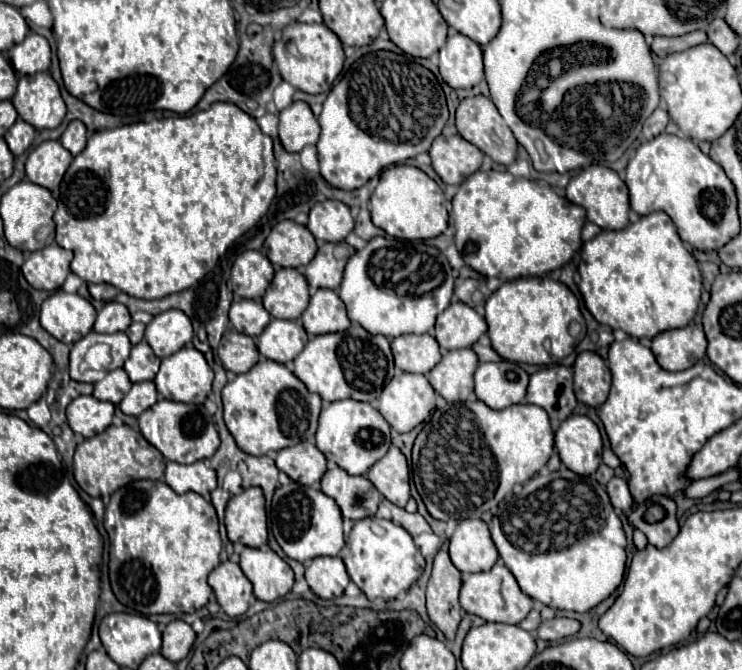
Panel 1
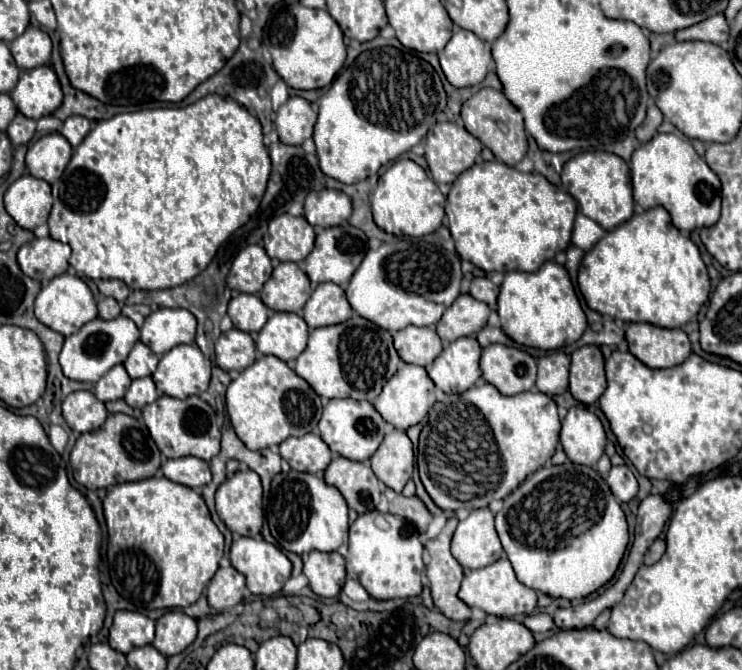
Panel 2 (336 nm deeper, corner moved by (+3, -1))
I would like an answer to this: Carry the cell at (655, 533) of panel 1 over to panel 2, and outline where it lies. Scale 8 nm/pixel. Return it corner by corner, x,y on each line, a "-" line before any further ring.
657,538
657,540
651,544
651,548
647,550
647,554
645,554
645,564
647,564
647,566
649,566
649,564
655,564
663,554
665,554
665,542
663,542
661,538

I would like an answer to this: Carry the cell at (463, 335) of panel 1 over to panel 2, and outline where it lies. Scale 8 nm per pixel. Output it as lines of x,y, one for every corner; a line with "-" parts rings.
461,294
437,322
437,334
443,342
453,342
479,332
489,318
489,306
469,294

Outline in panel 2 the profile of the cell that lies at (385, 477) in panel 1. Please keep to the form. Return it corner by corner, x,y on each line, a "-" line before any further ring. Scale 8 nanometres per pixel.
393,430
385,436
377,452
371,456
371,468
375,476
395,492
411,480
413,472
413,446
403,430

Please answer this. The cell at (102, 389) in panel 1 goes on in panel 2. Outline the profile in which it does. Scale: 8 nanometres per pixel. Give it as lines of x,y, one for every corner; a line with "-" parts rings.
117,364
113,366
97,384
95,384
95,396
101,402
111,402
111,400
119,400
125,396
127,388
131,386
131,378
127,374
127,370

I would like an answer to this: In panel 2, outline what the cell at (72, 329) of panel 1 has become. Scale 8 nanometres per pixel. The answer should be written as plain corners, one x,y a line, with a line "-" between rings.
61,274
61,276
49,280
49,284
45,284
41,288
41,292
35,300
35,316
39,322
49,326
51,330
55,330
63,336
71,336
75,332
79,332
87,322
97,318
97,304
93,300
89,286
79,276

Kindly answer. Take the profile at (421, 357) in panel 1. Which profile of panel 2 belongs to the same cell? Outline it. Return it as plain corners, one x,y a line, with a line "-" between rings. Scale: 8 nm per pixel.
407,326
393,334
395,350
403,362
429,366
443,350
443,342
433,328

